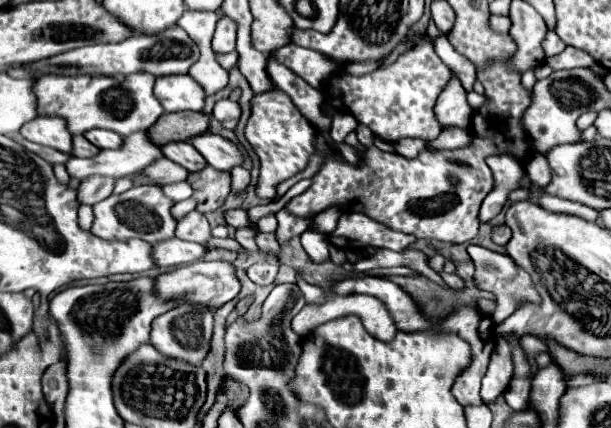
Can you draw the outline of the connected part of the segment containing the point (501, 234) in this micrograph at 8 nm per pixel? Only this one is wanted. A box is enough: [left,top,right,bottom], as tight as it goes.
[493,224,511,246]

